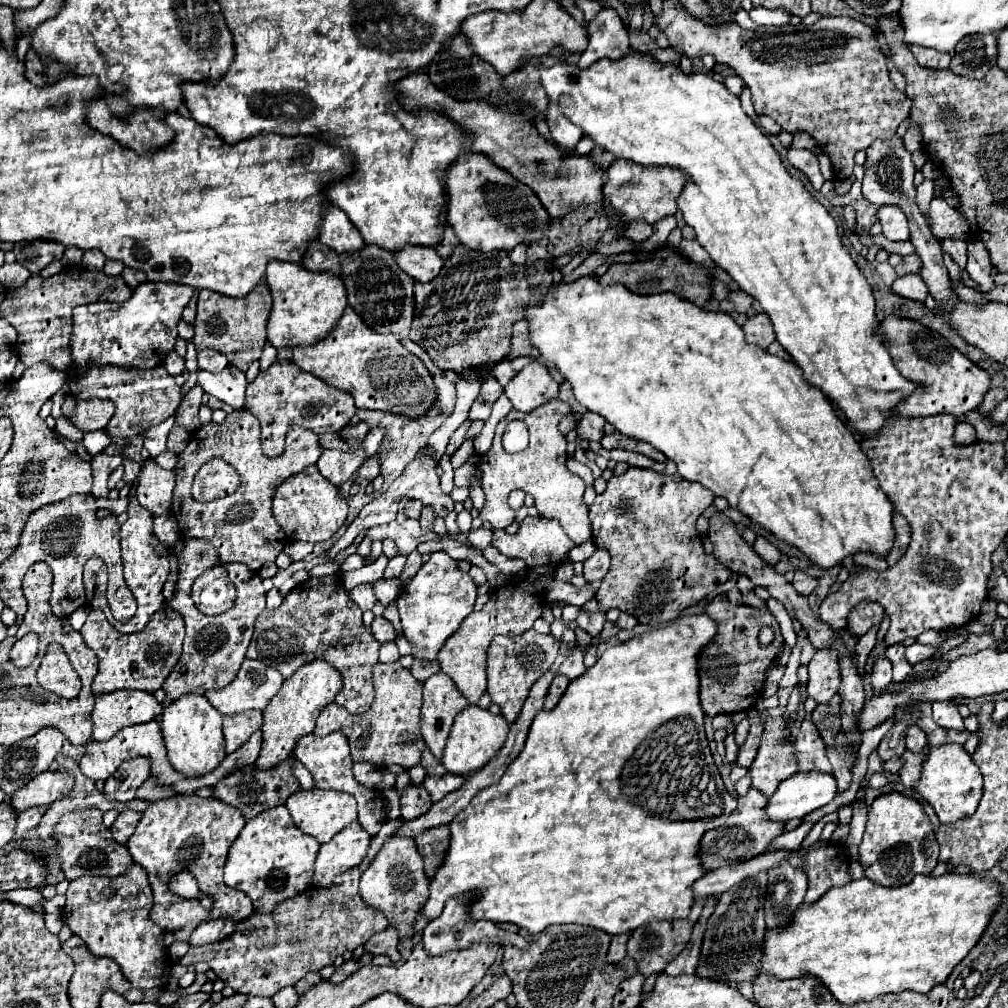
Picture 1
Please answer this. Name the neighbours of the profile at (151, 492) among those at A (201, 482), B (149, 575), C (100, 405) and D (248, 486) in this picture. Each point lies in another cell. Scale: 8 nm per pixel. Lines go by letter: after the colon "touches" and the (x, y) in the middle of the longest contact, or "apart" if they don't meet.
A: apart
B: touches (147, 508)
C: apart
D: touches (172, 489)

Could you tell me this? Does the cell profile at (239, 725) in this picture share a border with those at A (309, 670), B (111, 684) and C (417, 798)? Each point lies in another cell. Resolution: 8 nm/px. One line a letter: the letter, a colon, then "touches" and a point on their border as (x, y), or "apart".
A: touches (262, 720)
B: apart
C: apart

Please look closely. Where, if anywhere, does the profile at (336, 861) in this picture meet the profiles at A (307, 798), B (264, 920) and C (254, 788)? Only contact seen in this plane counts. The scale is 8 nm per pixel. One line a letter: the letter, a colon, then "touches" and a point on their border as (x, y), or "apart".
A: touches (338, 832)
B: touches (322, 886)
C: apart

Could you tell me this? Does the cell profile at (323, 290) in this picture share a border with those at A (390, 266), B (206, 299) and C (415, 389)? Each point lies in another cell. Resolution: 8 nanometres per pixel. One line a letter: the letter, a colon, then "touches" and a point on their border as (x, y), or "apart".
A: touches (345, 289)
B: touches (270, 309)
C: touches (326, 335)

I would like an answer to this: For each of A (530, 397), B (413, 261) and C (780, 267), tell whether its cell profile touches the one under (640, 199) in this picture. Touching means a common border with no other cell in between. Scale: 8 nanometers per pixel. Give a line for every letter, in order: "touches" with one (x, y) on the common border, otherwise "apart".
A: apart
B: apart
C: touches (661, 165)

